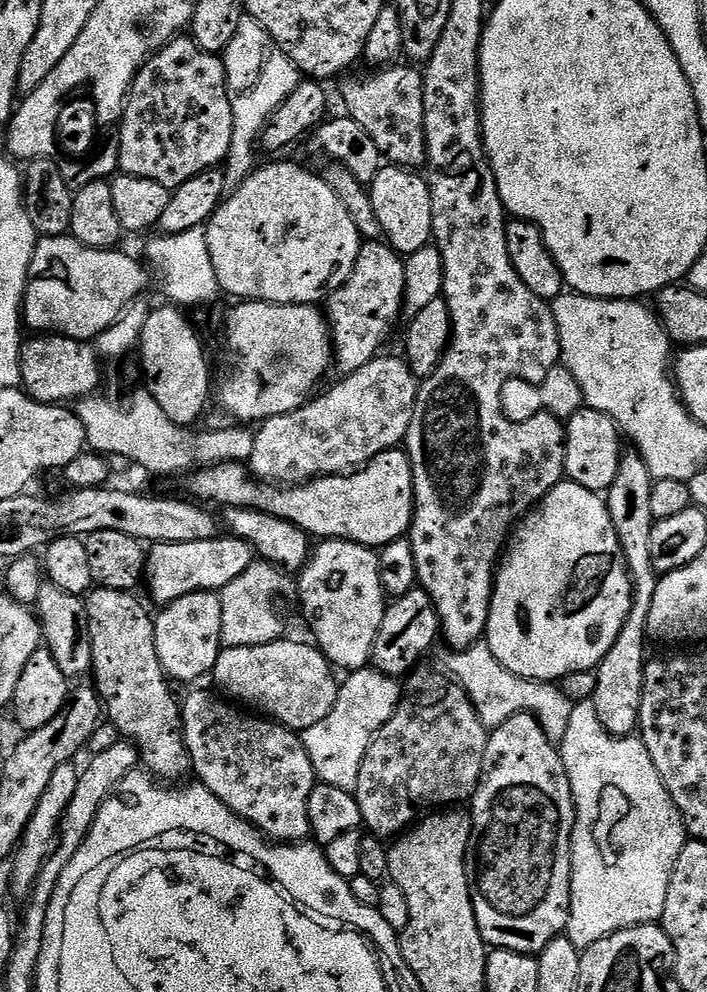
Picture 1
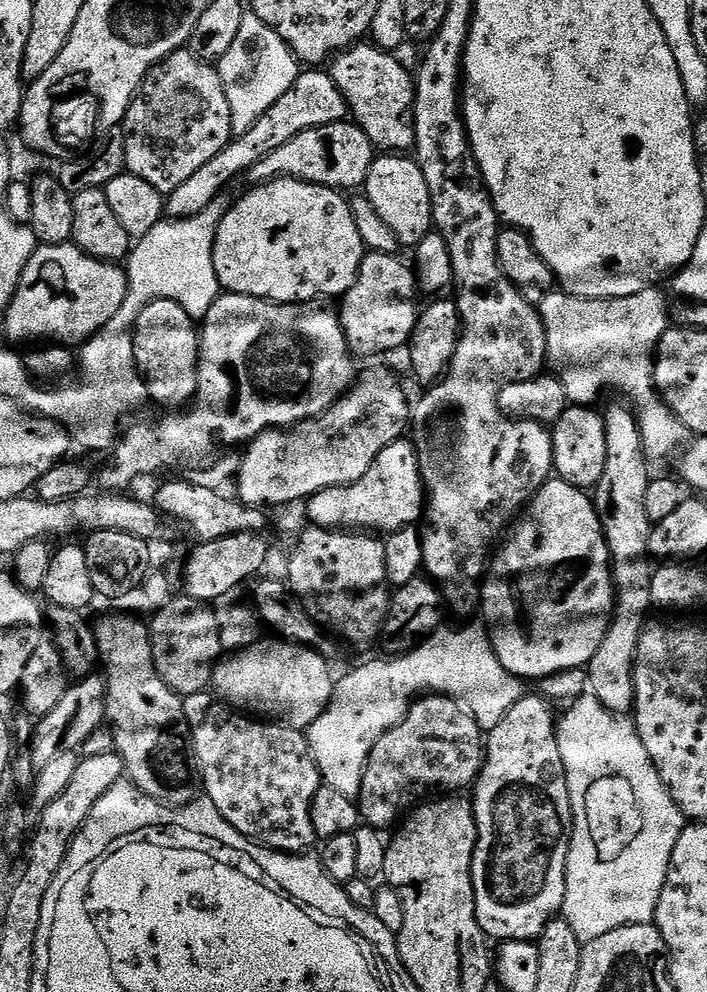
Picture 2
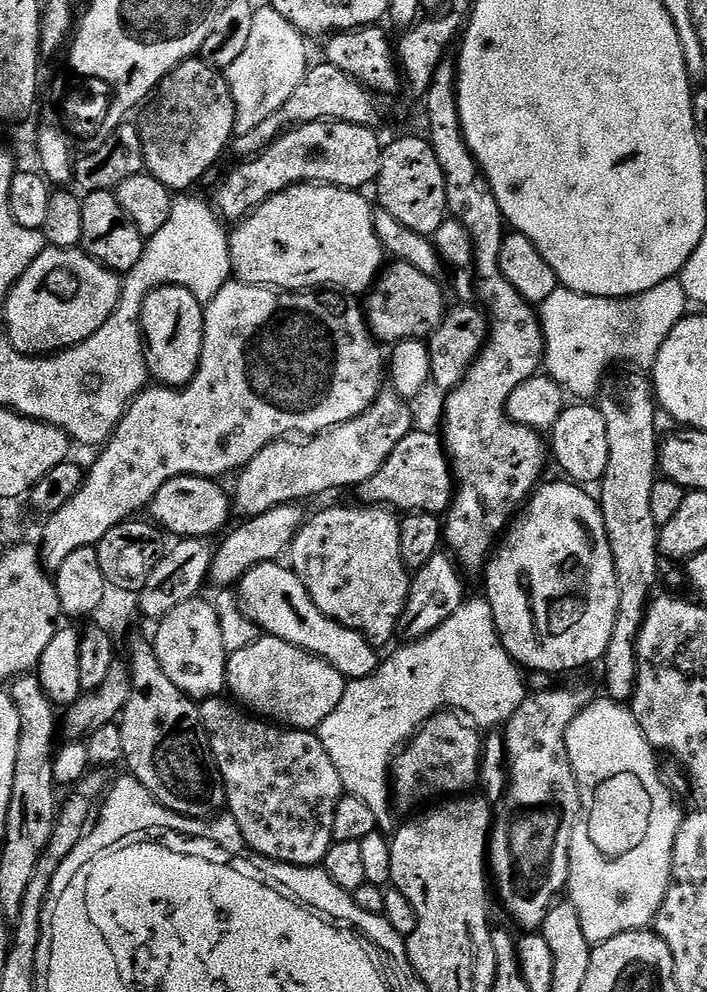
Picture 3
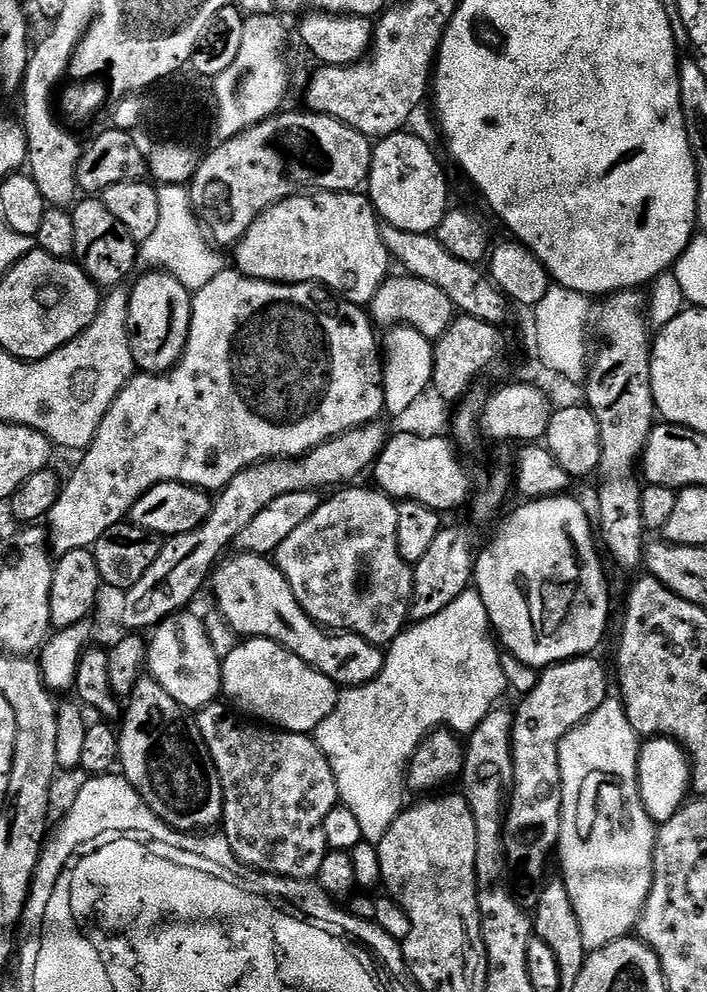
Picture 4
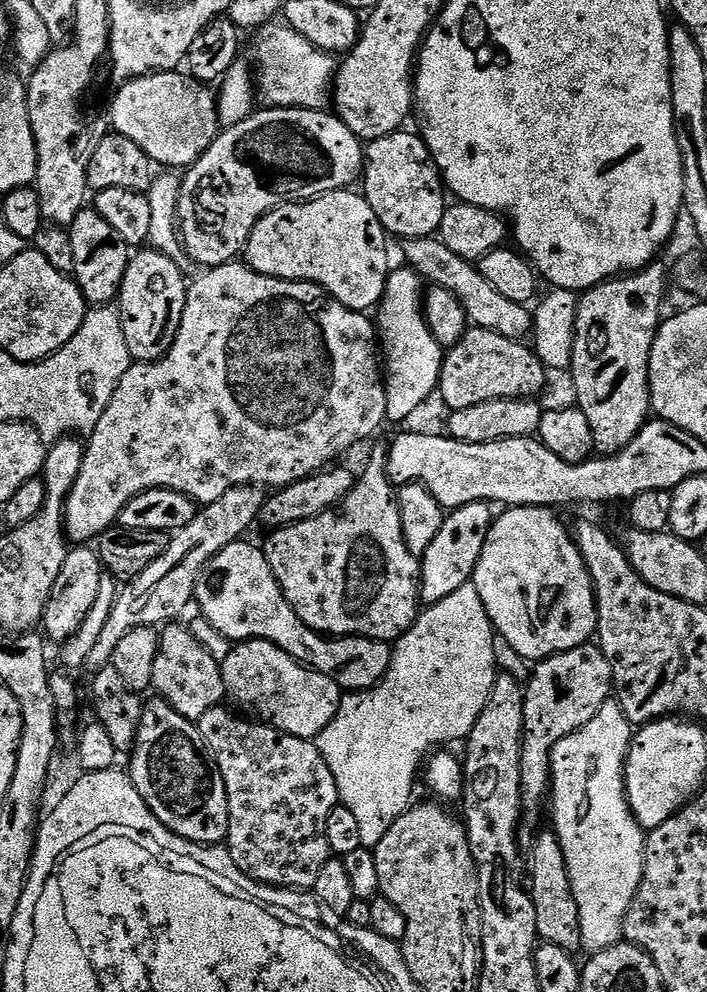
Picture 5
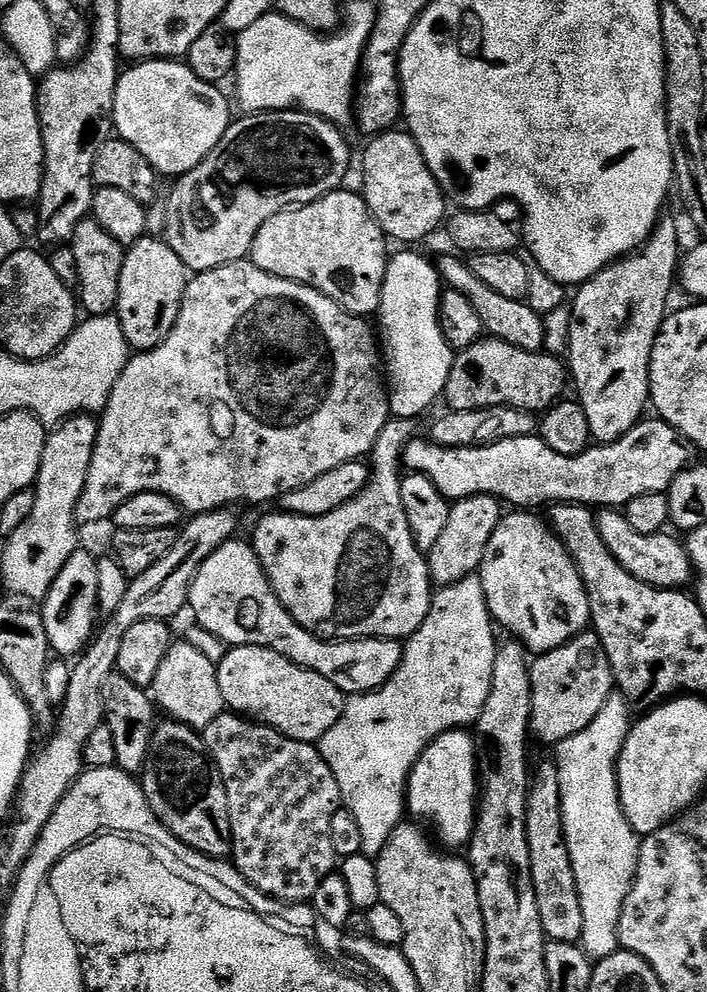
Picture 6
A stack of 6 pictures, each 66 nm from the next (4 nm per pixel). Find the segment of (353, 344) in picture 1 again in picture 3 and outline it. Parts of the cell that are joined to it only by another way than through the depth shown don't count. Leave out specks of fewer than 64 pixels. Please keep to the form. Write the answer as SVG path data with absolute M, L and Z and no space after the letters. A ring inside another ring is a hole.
M399 262L385 267L367 293L366 325L369 333L381 345L395 346L402 340L427 341L432 331L440 325L446 311L444 292L431 276L414 270L414 266Z

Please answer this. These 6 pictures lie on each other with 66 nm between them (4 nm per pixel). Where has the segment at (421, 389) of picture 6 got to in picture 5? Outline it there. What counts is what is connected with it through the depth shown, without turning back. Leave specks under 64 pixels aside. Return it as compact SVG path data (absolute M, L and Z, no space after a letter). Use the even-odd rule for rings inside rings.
M401 266L397 272L396 269L389 271L388 285L384 287L384 299L378 305L378 313L380 312L378 340L382 345L382 360L386 365L384 377L384 389L388 395L386 410L388 411L388 420L396 424L410 419L431 396L434 396L440 386L440 371L444 365L445 349L441 348L440 343L434 338L432 329L428 326L422 307L420 284L422 285L421 277L407 266Z

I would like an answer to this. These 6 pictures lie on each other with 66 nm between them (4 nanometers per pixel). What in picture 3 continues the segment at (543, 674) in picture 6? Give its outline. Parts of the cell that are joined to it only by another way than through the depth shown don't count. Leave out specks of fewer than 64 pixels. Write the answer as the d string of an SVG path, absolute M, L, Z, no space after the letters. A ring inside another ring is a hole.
M584 688L536 692L533 696L531 693L502 732L507 783L496 812L494 808L486 864L495 895L497 892L505 910L528 928L524 930L536 930L543 925L548 909L557 903L556 895L565 891L568 882L568 845L562 842L566 832L564 815L571 804L573 807L577 790L564 750L564 735L570 722L589 702L590 695Z

